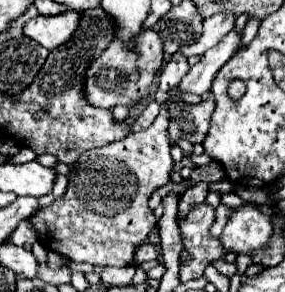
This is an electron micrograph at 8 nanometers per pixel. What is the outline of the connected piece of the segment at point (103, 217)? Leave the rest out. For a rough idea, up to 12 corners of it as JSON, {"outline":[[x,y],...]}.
{"outline":[[231,31],[161,103],[149,129],[91,149],[31,217],[43,247],[127,267],[167,185],[171,103],[211,91]]}

